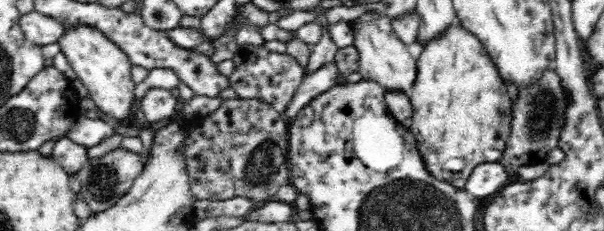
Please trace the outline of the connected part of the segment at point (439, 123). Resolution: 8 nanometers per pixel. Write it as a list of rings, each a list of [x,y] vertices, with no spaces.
[[[461,22],[453,23],[440,38],[429,41],[417,57],[416,81],[407,93],[412,103],[412,124],[409,129],[417,139],[422,161],[433,177],[463,188],[473,167],[480,163],[497,162],[504,153],[511,133],[512,96],[501,79],[498,68],[484,43],[467,31]]]

